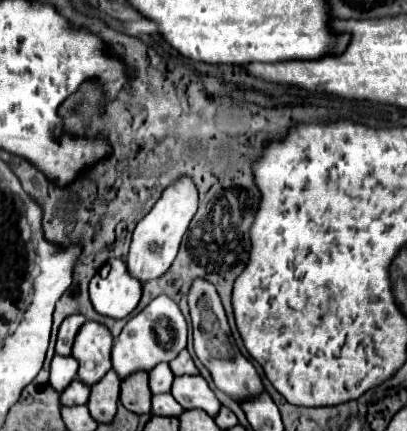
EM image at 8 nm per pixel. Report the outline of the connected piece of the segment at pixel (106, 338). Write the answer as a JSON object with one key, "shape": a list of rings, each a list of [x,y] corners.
{"shape":[[[87,321],[75,337],[73,357],[79,361],[77,379],[87,387],[97,383],[111,369],[113,337],[107,327]]]}

